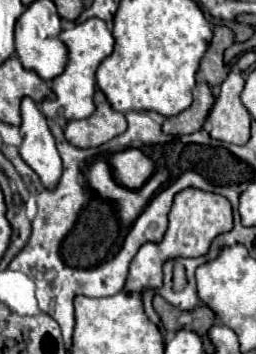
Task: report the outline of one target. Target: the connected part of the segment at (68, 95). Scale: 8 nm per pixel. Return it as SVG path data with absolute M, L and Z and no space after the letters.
M89 18L83 24L75 24L73 28L63 30L59 34L59 40L67 46L67 52L69 52L67 54L67 66L65 66L63 74L59 74L51 82L51 90L55 92L53 104L41 104L39 110L43 112L43 116L47 120L53 120L53 118L67 118L67 120L89 118L95 112L95 102L93 102L95 72L97 72L97 66L101 64L101 60L113 52L113 36L107 30L103 20Z

